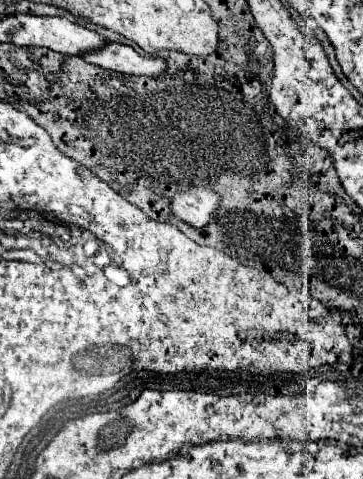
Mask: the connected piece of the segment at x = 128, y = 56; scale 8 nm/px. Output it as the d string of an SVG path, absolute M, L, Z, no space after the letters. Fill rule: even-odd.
M108 43L104 49L96 49L96 53L84 53L84 61L118 71L118 73L128 73L128 75L148 75L148 77L158 77L160 73L166 71L166 61L160 57L144 57L136 53L130 45L122 43Z

